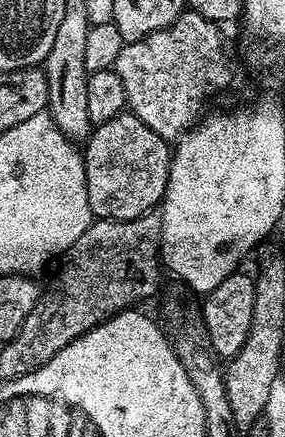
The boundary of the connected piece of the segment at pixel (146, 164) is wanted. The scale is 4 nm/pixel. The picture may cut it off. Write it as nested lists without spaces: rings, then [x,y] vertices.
[[[124,111],[109,119],[109,123],[94,126],[82,154],[92,218],[132,221],[152,212],[162,202],[173,149],[157,131],[149,131],[134,113]]]

